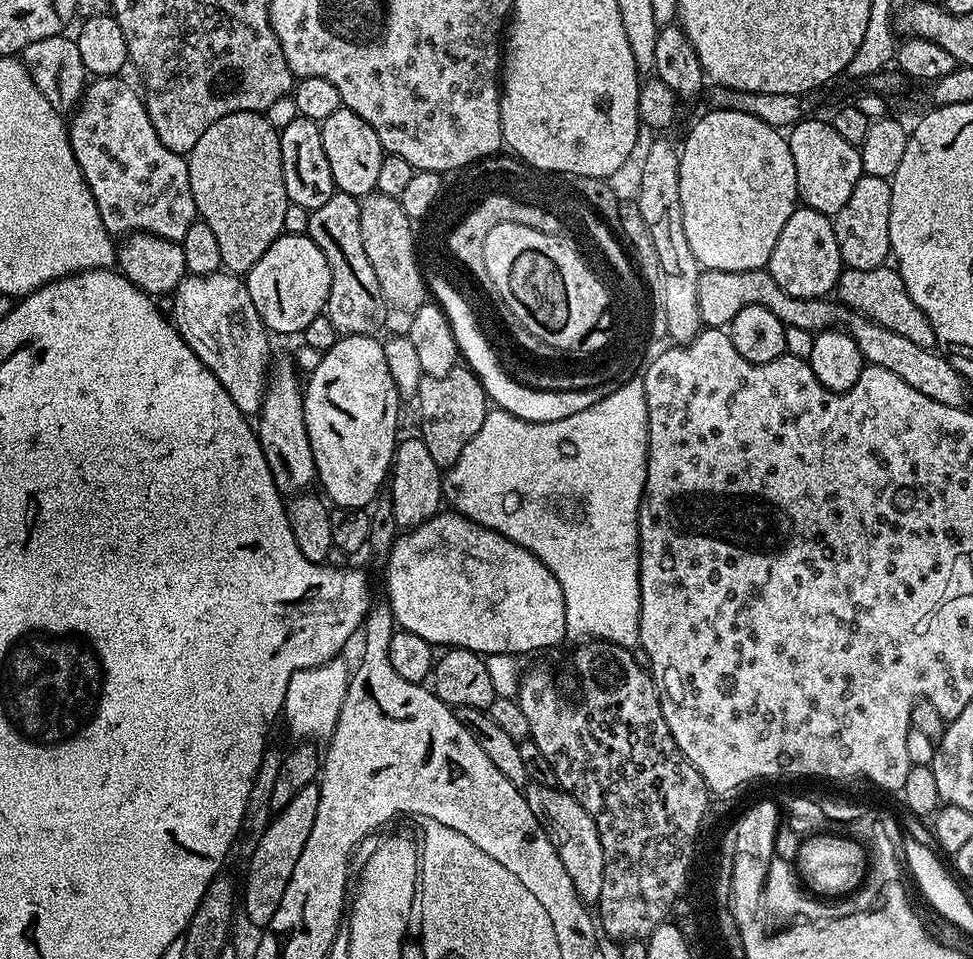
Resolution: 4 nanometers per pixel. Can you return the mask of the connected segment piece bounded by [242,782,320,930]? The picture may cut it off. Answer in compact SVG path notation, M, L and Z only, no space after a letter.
M313 782L302 786L294 798L285 808L273 815L272 821L266 826L265 833L262 834L254 854L246 861L248 867L248 877L244 880L244 890L242 886L242 908L243 915L248 916L250 924L256 924L260 929L267 929L268 924L274 918L274 910L282 902L282 894L286 894L286 886L290 883L290 874L294 874L294 865L298 863L298 858L302 858L302 846L306 846L306 838L310 838L310 830L314 827L314 817L318 814L318 798L320 797L320 785Z

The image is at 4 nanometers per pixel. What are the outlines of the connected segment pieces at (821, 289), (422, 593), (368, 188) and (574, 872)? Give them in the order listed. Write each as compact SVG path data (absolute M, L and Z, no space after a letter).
M796 207L786 226L782 226L782 234L778 234L778 242L774 246L774 254L770 254L766 270L774 282L794 298L818 300L827 297L835 289L842 271L838 238L829 216L813 208Z
M455 510L441 511L422 526L409 528L403 534L397 535L396 541L392 543L392 551L386 557L386 563L388 563L389 600L387 603L390 605L390 612L395 623L405 632L418 634L418 638L422 638L427 644L433 646L444 644L445 649L465 648L471 652L478 652L485 658L490 656L524 658L527 652L540 652L543 648L558 647L563 642L564 636L569 635L566 626L566 602L562 594L562 586L558 586L558 578L554 578L554 574L550 574L548 567L534 553L526 550L522 545L514 543L510 538L506 538L494 530L475 524L473 520L467 520L466 517L461 516Z
M341 106L320 124L320 133L326 158L330 162L330 174L334 174L336 190L357 198L371 196L376 191L378 170L386 155L376 131L361 116Z
M529 782L523 785L522 791L526 806L530 806L530 814L534 814L534 818L538 818L546 830L546 838L550 838L566 874L570 874L570 882L574 882L578 898L583 904L599 905L604 877L604 851L598 826L594 826L594 818L590 818L588 811L559 786L551 788Z

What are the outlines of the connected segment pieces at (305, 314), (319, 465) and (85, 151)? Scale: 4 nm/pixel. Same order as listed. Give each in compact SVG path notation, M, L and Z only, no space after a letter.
M281 234L254 262L254 266L246 273L246 283L250 290L250 302L254 302L254 310L262 318L269 333L281 332L284 336L302 334L314 318L318 318L328 306L330 298L330 262L326 262L326 254L318 250L318 246L308 235L290 236Z
M340 336L330 350L323 352L318 368L307 373L306 383L303 385L304 394L304 417L306 418L306 434L310 438L310 450L314 454L314 466L316 467L316 479L319 487L324 487L323 495L335 507L338 508L359 508L367 509L381 495L380 487L385 487L392 471L392 457L396 454L398 435L396 427L400 424L400 392L396 389L396 380L392 377L392 368L388 365L388 356L384 353L384 348L379 344L376 336Z
M120 76L95 77L85 87L84 96L71 113L67 125L74 158L86 178L86 186L90 186L90 194L94 194L98 214L102 214L102 226L106 226L112 237L123 238L133 232L149 232L167 240L184 239L186 230L190 230L198 218L194 194L190 190L188 162L181 153L162 146L162 138L158 138L137 89L135 92Z

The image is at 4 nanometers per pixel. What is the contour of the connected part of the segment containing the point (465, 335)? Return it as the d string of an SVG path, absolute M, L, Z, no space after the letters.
M432 278L432 284L428 287L429 293L433 296L433 299L439 304L440 308L446 314L448 321L451 324L451 329L454 332L455 342L458 343L459 352L461 354L461 359L465 362L465 365L471 369L473 373L479 378L483 383L484 392L487 393L491 403L496 405L501 411L508 412L510 414L514 414L515 417L522 418L523 421L530 422L538 422L541 424L542 422L558 422L559 419L570 418L573 414L578 414L582 408L586 408L586 406L590 406L590 404L594 405L596 400L600 400L602 396L606 396L611 389L597 388L594 392L580 392L578 394L575 390L572 389L564 389L562 394L540 394L540 392L536 392L536 394L532 394L532 392L528 392L528 390L524 390L524 388L518 388L516 384L512 384L500 370L498 370L498 366L496 366L496 362L494 362L494 356L492 356L492 352L488 350L488 346L484 340L480 337L480 332L476 330L476 326L474 326L474 318L475 316L470 316L470 312L468 312L468 308L466 308L466 304L450 290L450 286L442 280L442 278Z

